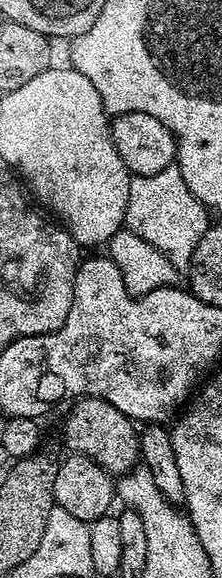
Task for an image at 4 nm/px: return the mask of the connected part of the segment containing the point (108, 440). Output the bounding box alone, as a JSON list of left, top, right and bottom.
[62,397,140,475]

